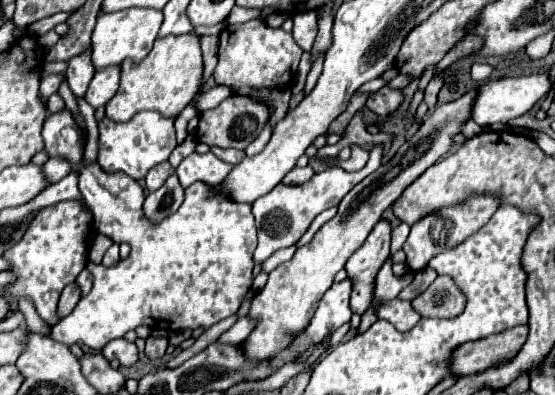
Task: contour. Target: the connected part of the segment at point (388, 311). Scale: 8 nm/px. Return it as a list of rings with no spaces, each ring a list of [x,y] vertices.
[[[399,298],[385,302],[385,304],[379,308],[377,316],[383,318],[383,320],[389,320],[399,332],[411,330],[411,328],[421,320],[421,316],[411,308],[411,302],[399,300]]]

